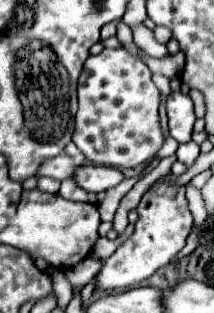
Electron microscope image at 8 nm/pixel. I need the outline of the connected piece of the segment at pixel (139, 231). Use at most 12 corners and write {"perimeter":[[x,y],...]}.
{"perimeter":[[185,187],[137,205],[133,235],[105,259],[97,287],[127,289],[165,267],[193,227]]}

